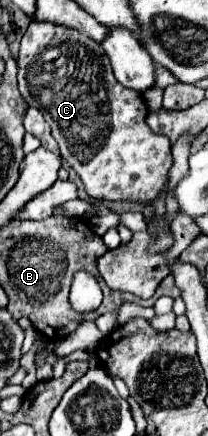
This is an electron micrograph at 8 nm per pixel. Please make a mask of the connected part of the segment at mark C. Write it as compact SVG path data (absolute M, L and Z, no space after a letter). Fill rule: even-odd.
M31 21L19 47L17 57L19 91L29 107L37 107L45 121L51 125L51 133L59 143L61 157L83 179L85 189L95 199L133 199L155 203L155 215L161 219L165 205L161 199L167 173L171 169L171 143L163 135L151 133L145 125L147 105L141 93L127 89L115 81L111 65L101 45L87 35L75 33L63 25L51 25L43 21Z

